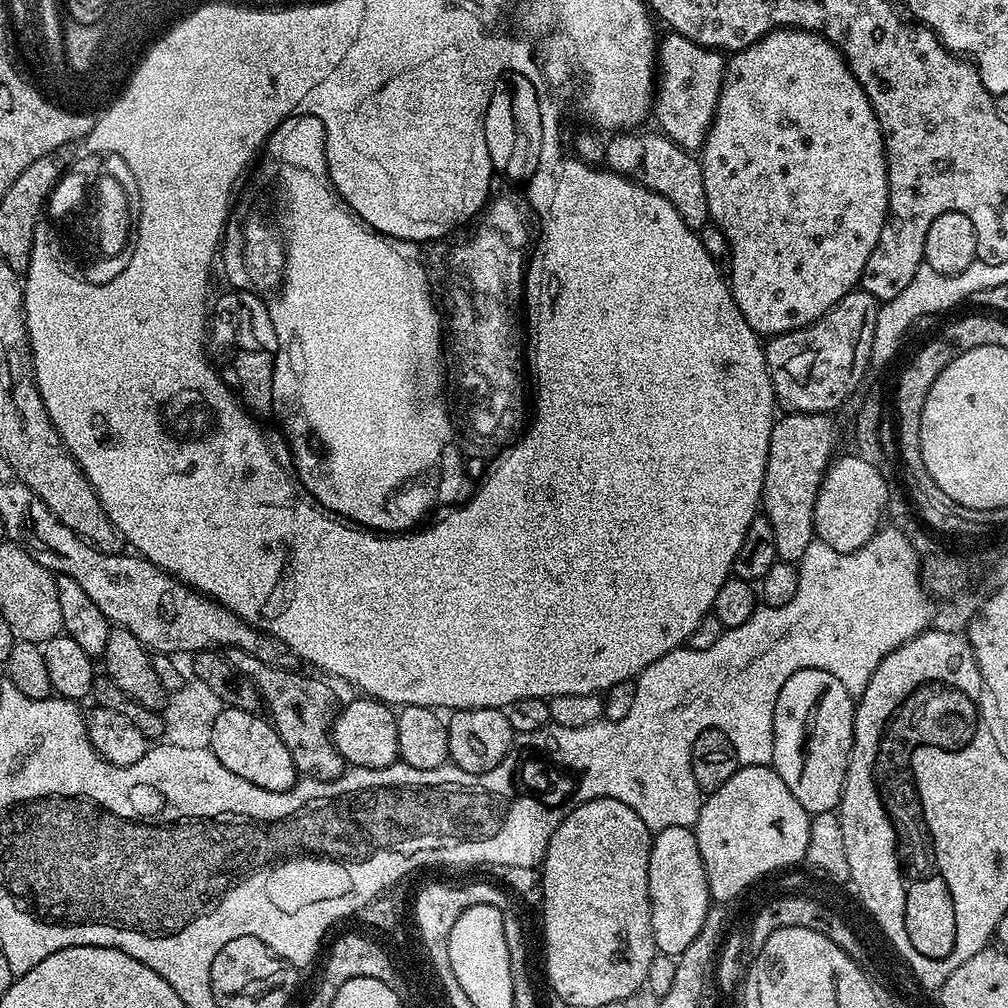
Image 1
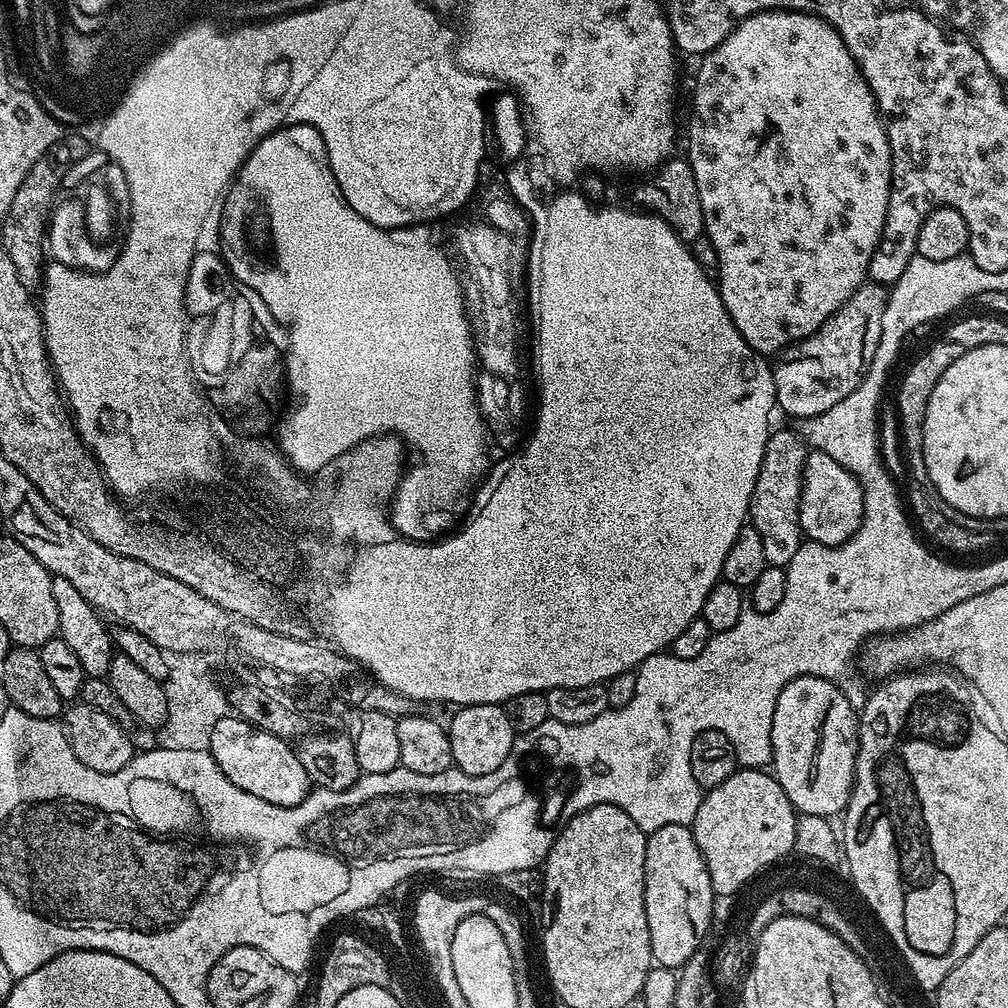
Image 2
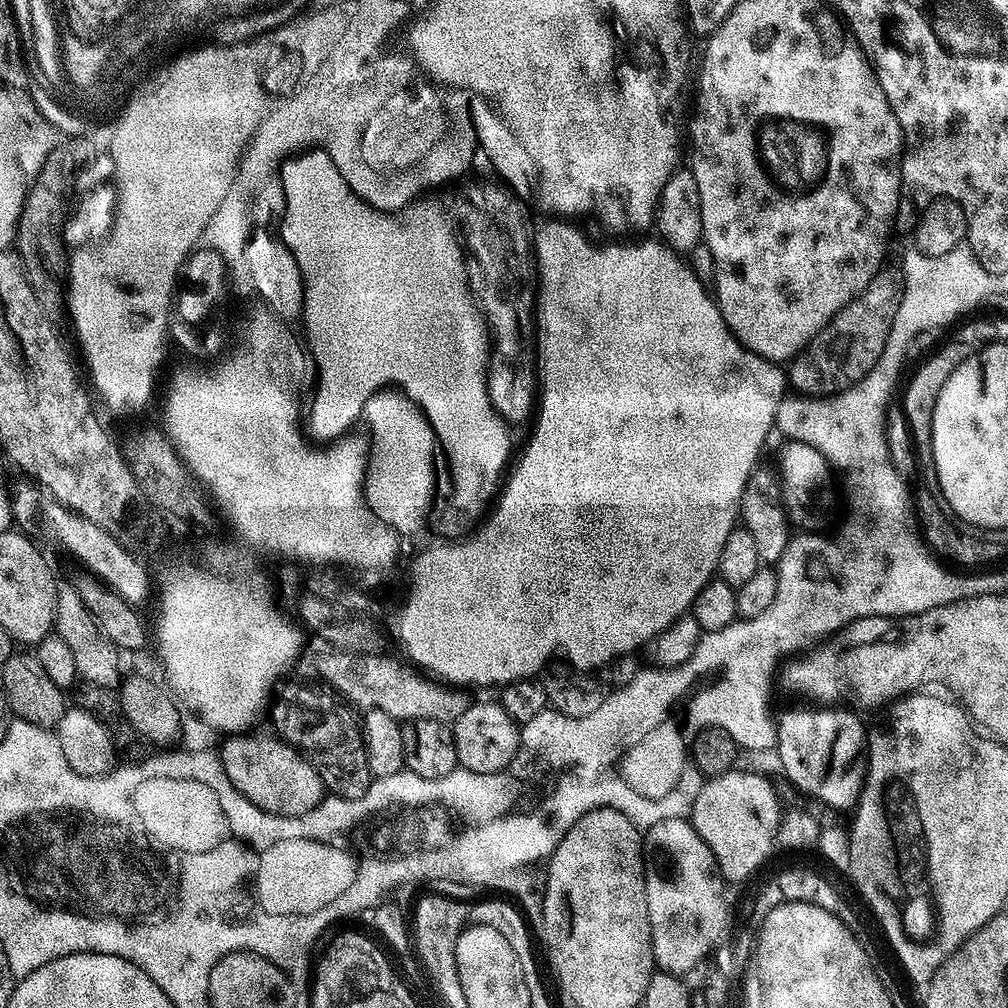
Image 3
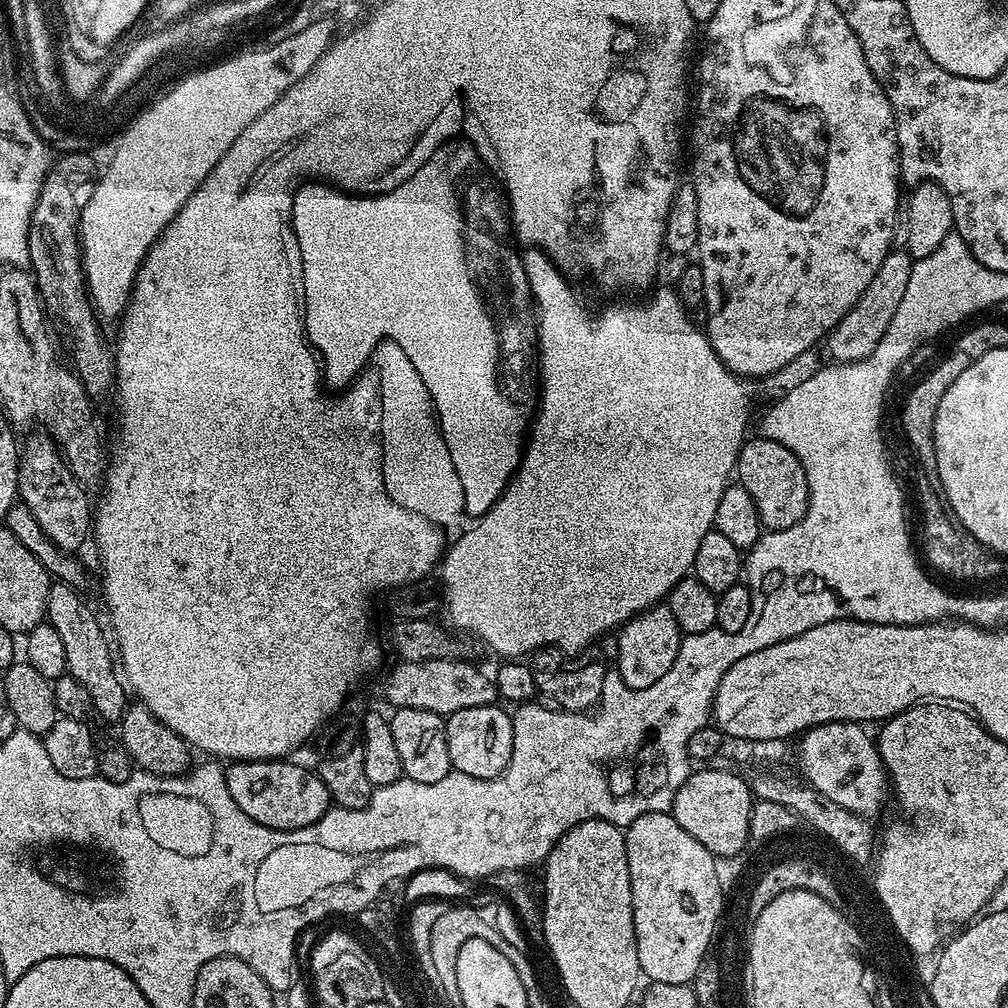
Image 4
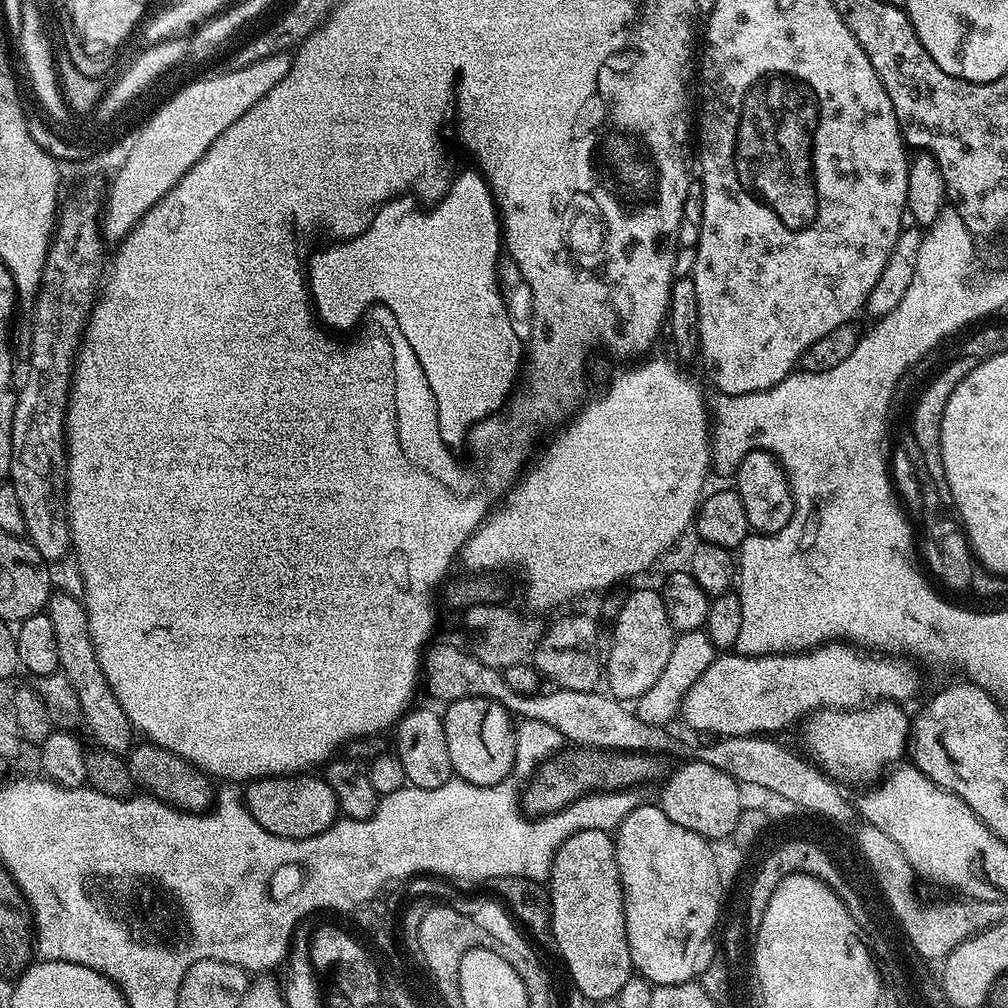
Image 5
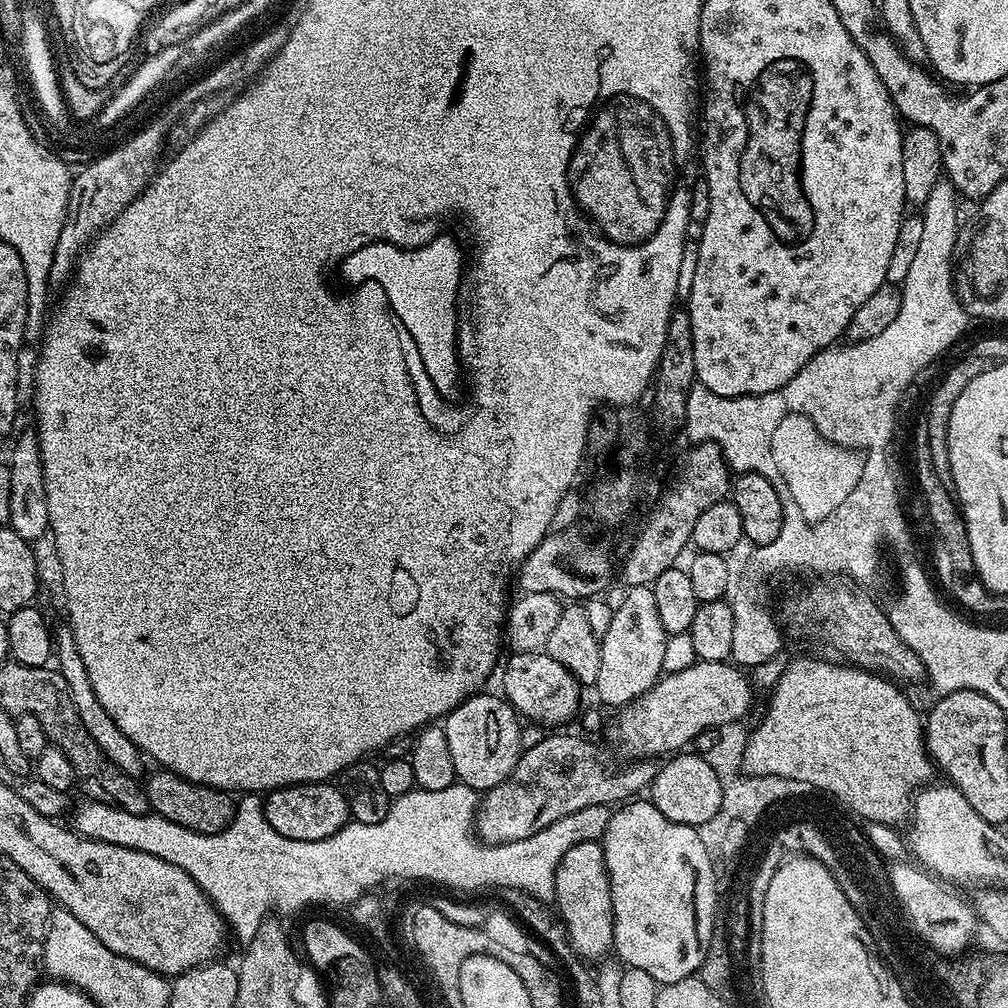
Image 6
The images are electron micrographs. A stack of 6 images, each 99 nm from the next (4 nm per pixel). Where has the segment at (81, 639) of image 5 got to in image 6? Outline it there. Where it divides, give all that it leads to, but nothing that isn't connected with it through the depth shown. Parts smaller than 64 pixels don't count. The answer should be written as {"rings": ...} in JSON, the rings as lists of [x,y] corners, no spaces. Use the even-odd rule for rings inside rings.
{"rings":[[[67,626],[55,629],[54,664],[60,677],[64,679],[70,702],[74,702],[74,710],[78,710],[78,718],[82,718],[82,726],[86,726],[90,738],[94,738],[94,742],[98,742],[98,750],[102,750],[102,754],[106,754],[106,758],[110,758],[110,762],[114,762],[114,766],[118,766],[118,770],[122,770],[126,775],[143,777],[145,775],[143,762],[145,763],[145,761],[142,759],[141,753],[134,746],[134,742],[130,742],[130,738],[126,738],[126,734],[122,734],[122,730],[118,730],[114,718],[110,718],[110,714],[106,714],[106,710],[102,710],[102,702],[98,702],[98,694],[94,694],[94,686],[90,686],[90,674],[86,674],[86,665],[82,662],[82,654],[78,654],[78,642],[74,642],[74,634]]]}

